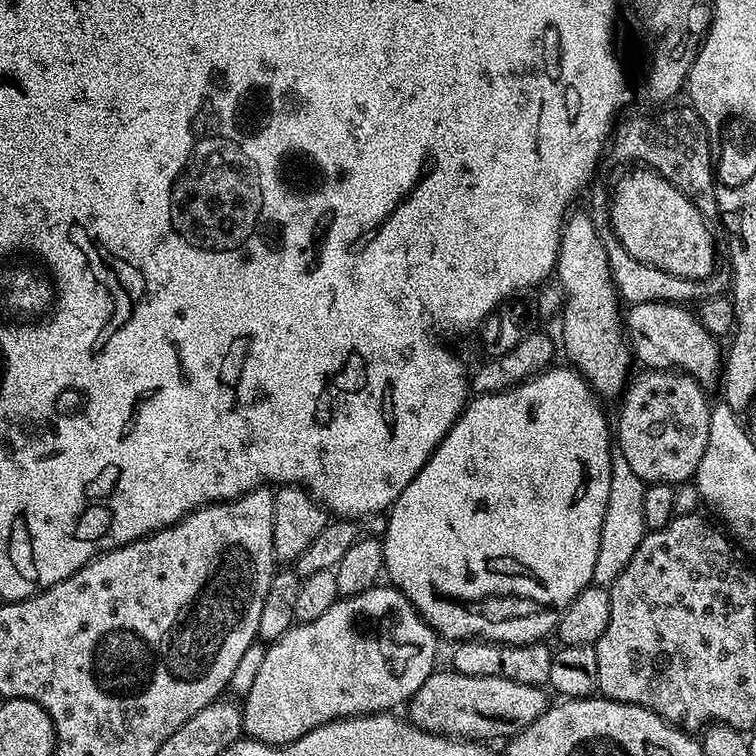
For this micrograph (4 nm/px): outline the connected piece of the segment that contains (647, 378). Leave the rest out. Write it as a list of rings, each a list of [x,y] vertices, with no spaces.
[[[644,370],[641,371],[641,376],[633,375],[630,383],[622,397],[624,405],[620,408],[620,425],[615,425],[614,436],[618,441],[618,452],[626,458],[626,462],[630,462],[630,467],[634,469],[634,474],[638,474],[638,478],[642,478],[648,484],[671,484],[679,486],[685,482],[691,481],[695,477],[698,470],[698,462],[702,462],[702,454],[706,454],[706,442],[710,438],[710,414],[712,409],[710,407],[710,400],[704,397],[705,389],[695,380],[694,377],[689,376],[687,372],[679,370]]]

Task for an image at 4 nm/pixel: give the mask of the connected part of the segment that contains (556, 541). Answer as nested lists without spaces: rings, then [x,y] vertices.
[[[549,366],[549,367],[547,367],[547,368],[545,368],[545,369],[544,369],[544,371],[543,371],[543,372],[539,372],[539,374],[537,374],[537,376],[531,376],[531,378],[529,378],[529,380],[524,380],[524,381],[522,381],[522,382],[521,382],[521,384],[515,384],[515,385],[514,385],[514,387],[513,387],[513,388],[508,388],[508,389],[506,389],[506,390],[505,390],[505,392],[499,392],[499,393],[498,393],[498,394],[486,394],[486,395],[485,395],[485,396],[476,396],[476,397],[475,397],[475,398],[472,398],[472,399],[469,399],[469,401],[468,401],[468,403],[467,403],[467,404],[465,404],[465,405],[464,405],[464,407],[463,407],[463,409],[462,409],[462,411],[461,411],[461,414],[460,414],[460,417],[459,417],[459,418],[458,418],[458,419],[456,419],[456,421],[455,421],[455,422],[454,422],[454,426],[453,426],[453,427],[452,427],[452,428],[451,428],[451,429],[450,429],[450,430],[449,430],[449,431],[448,431],[448,433],[447,433],[447,434],[446,434],[446,438],[442,438],[442,442],[441,442],[441,443],[440,443],[440,444],[439,444],[439,445],[438,445],[438,447],[437,447],[437,448],[436,448],[436,450],[435,450],[435,452],[433,452],[433,453],[432,453],[432,456],[431,456],[431,458],[429,458],[429,459],[428,459],[428,460],[427,460],[427,462],[426,462],[426,463],[425,463],[425,464],[424,464],[424,465],[423,465],[423,466],[422,466],[422,470],[418,470],[418,474],[417,474],[417,475],[416,475],[416,476],[415,476],[415,477],[414,477],[414,479],[412,479],[412,481],[411,481],[411,482],[410,482],[410,486],[406,486],[406,490],[402,490],[402,494],[398,494],[398,498],[397,498],[397,499],[396,499],[396,501],[395,501],[395,502],[393,502],[393,503],[392,503],[392,507],[391,507],[391,509],[390,509],[390,511],[389,511],[389,512],[388,512],[388,525],[387,525],[387,526],[386,526],[386,534],[385,534],[385,535],[384,535],[384,537],[382,537],[382,543],[383,543],[383,546],[384,546],[384,572],[385,572],[385,573],[386,573],[386,576],[389,576],[389,578],[390,578],[390,579],[392,579],[392,580],[389,580],[389,581],[390,581],[390,584],[391,584],[391,587],[394,587],[394,588],[396,588],[396,589],[398,589],[398,590],[399,590],[399,592],[400,592],[400,593],[402,593],[402,594],[403,594],[403,595],[404,595],[404,597],[406,597],[406,599],[407,599],[407,600],[409,600],[409,602],[411,602],[411,604],[413,604],[413,605],[414,605],[414,606],[415,606],[415,608],[416,608],[416,613],[418,613],[418,615],[420,615],[420,617],[421,617],[421,618],[422,618],[422,619],[424,619],[424,620],[425,620],[425,622],[427,622],[427,623],[428,623],[428,624],[429,624],[429,625],[430,625],[430,627],[431,627],[431,628],[434,628],[434,629],[436,629],[436,631],[437,631],[437,633],[439,633],[439,635],[440,635],[440,636],[441,636],[441,637],[443,637],[443,639],[444,639],[444,636],[445,636],[445,638],[446,638],[446,639],[448,639],[448,640],[452,640],[452,641],[451,641],[451,642],[463,642],[463,641],[466,641],[466,640],[474,640],[474,639],[478,639],[478,640],[491,640],[491,641],[492,641],[492,643],[494,643],[494,644],[535,644],[535,643],[537,643],[537,642],[540,642],[540,641],[543,641],[543,640],[544,640],[544,639],[545,639],[545,637],[544,637],[544,635],[546,635],[546,634],[547,634],[547,632],[548,632],[548,635],[549,635],[549,633],[551,633],[551,632],[552,632],[552,631],[553,631],[553,629],[555,629],[555,626],[556,626],[556,623],[558,623],[558,621],[560,621],[560,613],[561,613],[561,612],[563,612],[563,611],[564,611],[564,608],[565,608],[565,607],[566,607],[566,605],[568,605],[568,603],[570,603],[570,601],[572,601],[572,599],[573,599],[573,598],[575,598],[575,597],[576,597],[576,595],[578,595],[578,593],[579,593],[579,592],[581,592],[581,590],[582,590],[582,589],[583,589],[583,588],[586,588],[586,587],[589,587],[589,585],[591,585],[591,584],[592,584],[592,575],[593,575],[593,574],[594,574],[594,562],[595,562],[595,561],[596,561],[596,559],[597,559],[597,558],[598,558],[598,542],[599,542],[599,541],[600,541],[600,539],[601,539],[601,538],[602,538],[602,522],[603,522],[603,521],[604,521],[604,519],[605,519],[605,518],[606,518],[606,502],[607,502],[607,501],[608,501],[608,499],[609,499],[609,498],[610,498],[610,466],[611,466],[611,465],[612,465],[612,458],[613,458],[613,455],[614,455],[614,436],[613,436],[613,433],[612,433],[612,432],[611,432],[611,431],[610,431],[610,424],[609,424],[609,428],[608,428],[608,420],[607,420],[607,418],[606,418],[606,417],[604,417],[604,412],[603,412],[603,410],[602,410],[602,409],[600,409],[600,407],[602,407],[602,404],[601,404],[601,401],[600,401],[600,400],[599,400],[599,399],[598,399],[598,397],[597,397],[597,395],[596,395],[596,393],[595,393],[595,392],[593,392],[593,390],[592,390],[592,387],[590,387],[590,385],[589,385],[589,384],[588,384],[588,381],[587,381],[587,380],[585,380],[585,379],[584,379],[584,377],[583,377],[583,376],[581,376],[581,375],[580,375],[580,373],[579,373],[579,372],[577,372],[577,371],[576,371],[576,369],[575,369],[575,368],[573,368],[573,367],[571,367],[571,366],[563,366],[563,367],[564,367],[564,368],[556,368],[556,367],[557,367],[557,366]]]

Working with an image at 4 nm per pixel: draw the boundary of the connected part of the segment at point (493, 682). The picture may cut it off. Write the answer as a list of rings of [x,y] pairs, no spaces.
[[[455,670],[440,671],[433,671],[432,676],[426,678],[426,682],[406,705],[407,719],[423,732],[434,732],[438,736],[473,742],[493,742],[492,740],[498,739],[499,736],[517,736],[522,729],[530,726],[530,722],[534,722],[534,718],[538,718],[550,707],[549,693],[538,684],[523,684],[501,676],[471,676]]]

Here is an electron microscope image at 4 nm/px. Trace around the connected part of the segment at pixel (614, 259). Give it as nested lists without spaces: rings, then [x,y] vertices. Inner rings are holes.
[[[593,183],[591,185],[588,192],[588,195],[590,194],[588,198],[590,202],[588,213],[592,225],[595,227],[596,232],[600,236],[600,240],[606,248],[612,283],[615,285],[617,293],[623,301],[631,305],[650,301],[684,304],[688,302],[686,300],[693,300],[694,302],[713,295],[719,295],[725,291],[725,283],[723,286],[720,282],[714,282],[715,280],[698,281],[676,277],[656,267],[642,263],[628,254],[622,243],[619,242],[619,238],[615,236],[610,224],[611,191],[608,186],[606,188],[602,184],[595,184]]]

